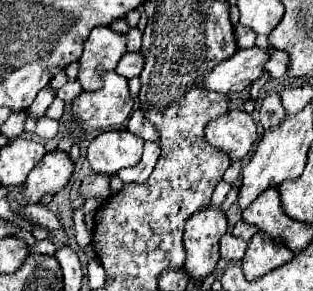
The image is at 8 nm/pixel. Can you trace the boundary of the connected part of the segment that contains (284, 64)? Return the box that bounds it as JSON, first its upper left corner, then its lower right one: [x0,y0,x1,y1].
[265,49,289,77]

